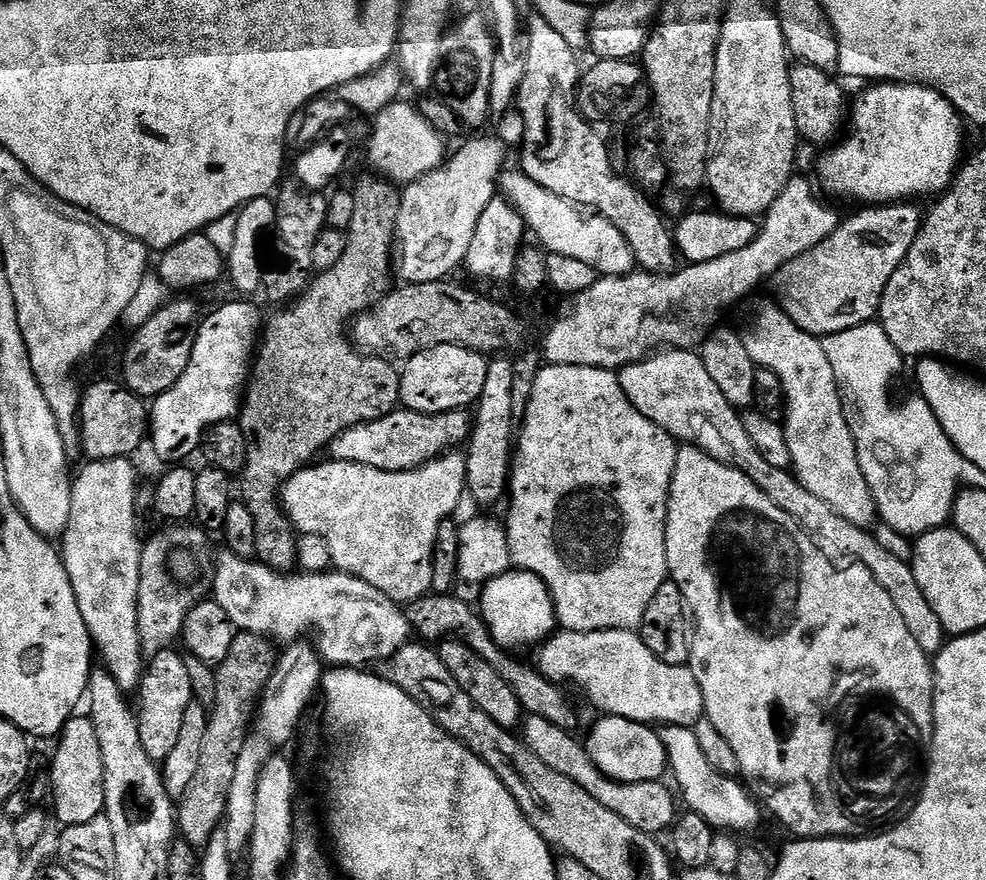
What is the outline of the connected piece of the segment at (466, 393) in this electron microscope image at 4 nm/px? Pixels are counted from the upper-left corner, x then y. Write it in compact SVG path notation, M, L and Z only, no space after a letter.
M434 346L403 365L400 372L400 404L422 414L459 412L475 405L486 383L488 360L481 353L462 346Z

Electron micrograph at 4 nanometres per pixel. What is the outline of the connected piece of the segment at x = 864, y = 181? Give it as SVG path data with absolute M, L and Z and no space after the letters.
M876 82L868 88L856 100L856 105L851 105L850 108L850 127L847 129L846 135L839 142L833 143L827 149L828 152L816 164L816 172L820 175L819 187L829 192L832 196L837 196L840 200L857 200L860 206L883 206L886 204L894 204L897 202L908 202L912 196L932 196L931 198L939 197L941 194L948 191L952 187L952 182L956 178L956 173L961 167L962 159L960 155L964 152L964 127L965 121L962 119L956 107L934 88L925 88L919 82Z

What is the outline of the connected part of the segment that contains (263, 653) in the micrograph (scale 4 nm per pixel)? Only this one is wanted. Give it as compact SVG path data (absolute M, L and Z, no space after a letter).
M237 631L230 654L226 654L226 662L216 668L218 698L208 714L202 758L198 758L198 770L176 808L179 835L183 843L192 848L203 850L211 842L212 835L221 831L224 816L228 813L228 795L230 785L234 783L234 770L238 770L238 754L242 754L249 737L248 723L253 723L254 709L274 674L277 659L277 645L267 636Z

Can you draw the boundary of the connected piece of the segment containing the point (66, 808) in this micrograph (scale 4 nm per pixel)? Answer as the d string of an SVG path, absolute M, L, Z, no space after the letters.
M84 714L73 715L61 730L56 748L56 757L51 757L52 774L51 811L61 820L64 828L78 826L78 822L90 822L104 810L104 771L102 750L98 750L98 734L94 734L91 719Z

